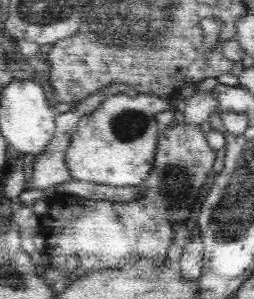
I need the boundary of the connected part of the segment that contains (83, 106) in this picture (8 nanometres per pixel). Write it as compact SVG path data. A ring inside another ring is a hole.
M114 83L108 87L103 87L98 91L95 91L92 95L86 96L80 101L76 101L75 108L65 113L57 113L55 119L55 132L50 140L50 143L46 146L46 149L35 156L33 170L32 170L32 181L27 185L26 189L43 189L52 187L52 185L57 186L60 183L66 183L72 181L72 173L68 169L65 162L65 155L68 151L69 145L71 144L71 139L73 133L83 115L90 114L94 111L102 101L108 99L111 95L115 94L126 94L130 97L137 96L138 93L132 87L124 85L124 83Z

